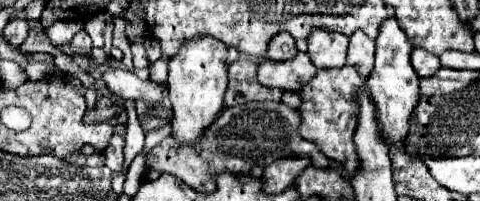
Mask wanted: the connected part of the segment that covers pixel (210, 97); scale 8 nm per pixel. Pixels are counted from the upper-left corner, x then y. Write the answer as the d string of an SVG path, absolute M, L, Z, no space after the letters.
M203 36L193 38L181 46L179 54L169 60L169 100L173 104L171 136L179 144L195 144L195 140L205 134L205 130L217 120L223 110L223 96L227 90L227 66L225 66L227 46L215 38Z

